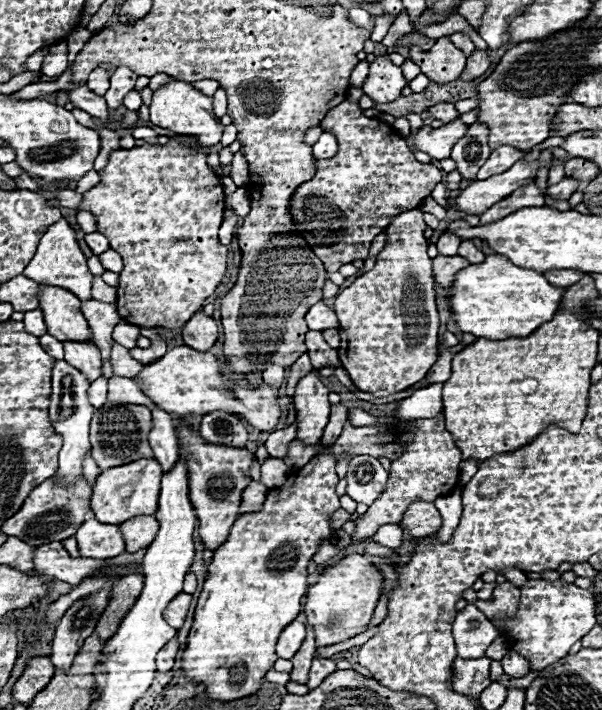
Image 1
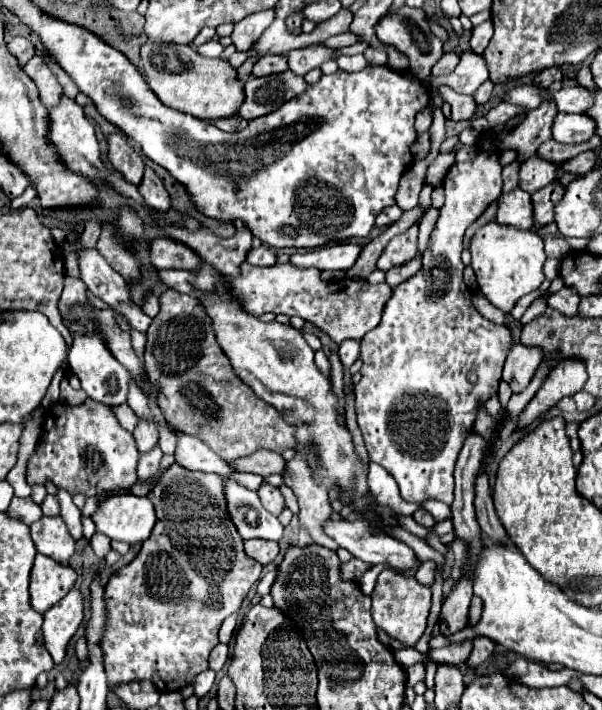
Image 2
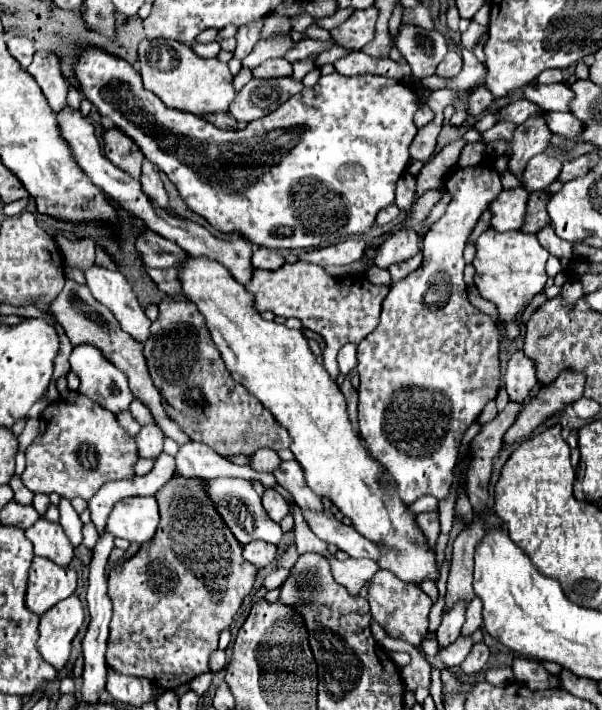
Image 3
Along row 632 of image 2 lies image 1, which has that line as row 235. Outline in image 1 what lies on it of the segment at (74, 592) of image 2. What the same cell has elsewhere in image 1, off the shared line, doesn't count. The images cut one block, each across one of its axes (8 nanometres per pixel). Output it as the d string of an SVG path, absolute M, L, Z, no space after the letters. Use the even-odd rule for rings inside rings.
M64 218L52 226L48 226L44 236L40 238L34 258L30 260L30 264L24 270L24 276L38 284L44 284L44 286L66 288L72 294L76 294L80 300L90 300L90 288L92 288L94 276L90 274L90 270L86 266L86 256L78 248L78 242L74 236L76 236L76 232L68 226L68 222Z

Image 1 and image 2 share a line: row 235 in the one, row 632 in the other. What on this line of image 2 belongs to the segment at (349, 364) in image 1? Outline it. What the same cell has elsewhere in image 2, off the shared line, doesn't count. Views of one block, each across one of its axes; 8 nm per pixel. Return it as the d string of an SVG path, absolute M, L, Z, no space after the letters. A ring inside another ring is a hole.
M386 568L380 572L376 588L372 592L372 618L376 626L382 628L390 638L398 640L404 646L416 646L416 642L426 630L430 600L432 592L428 586L422 586L414 576L406 576Z

